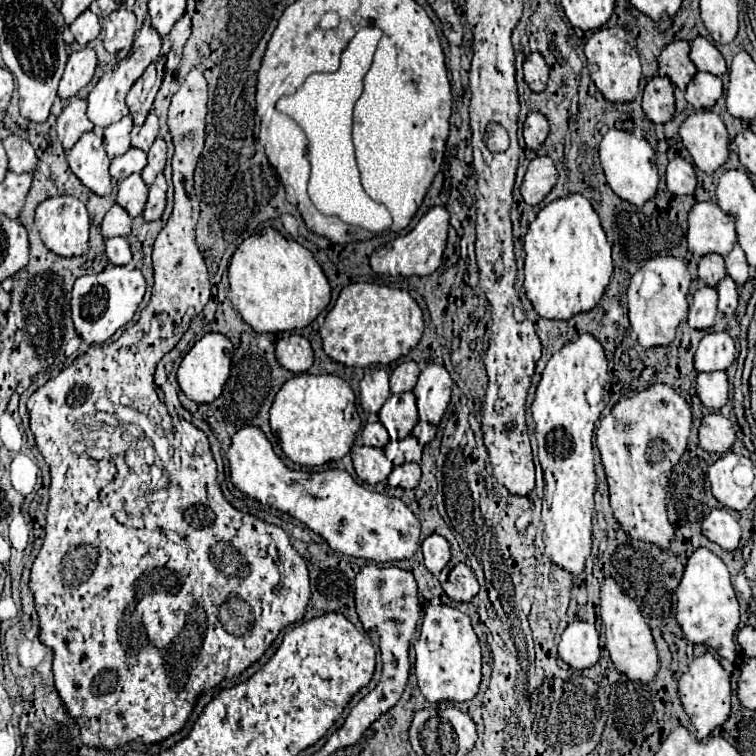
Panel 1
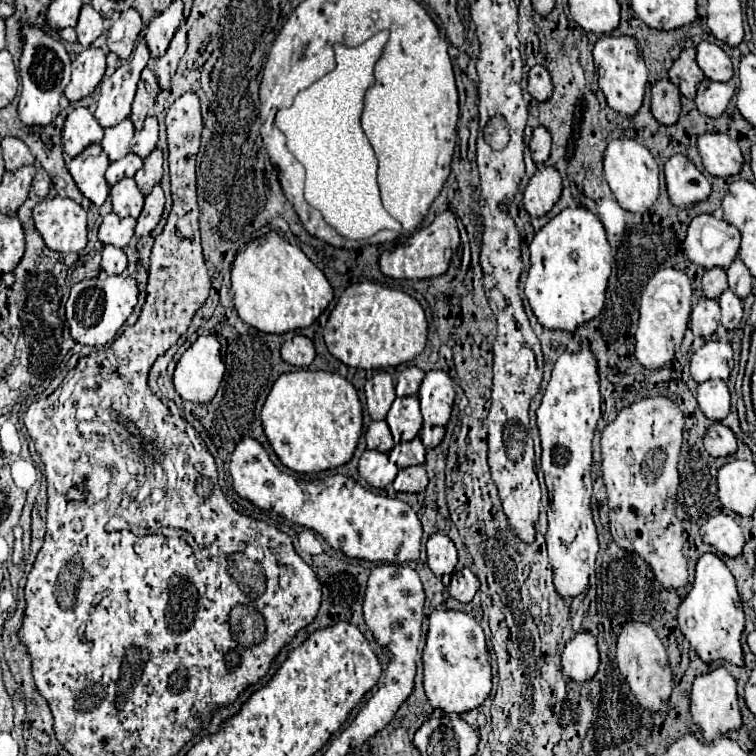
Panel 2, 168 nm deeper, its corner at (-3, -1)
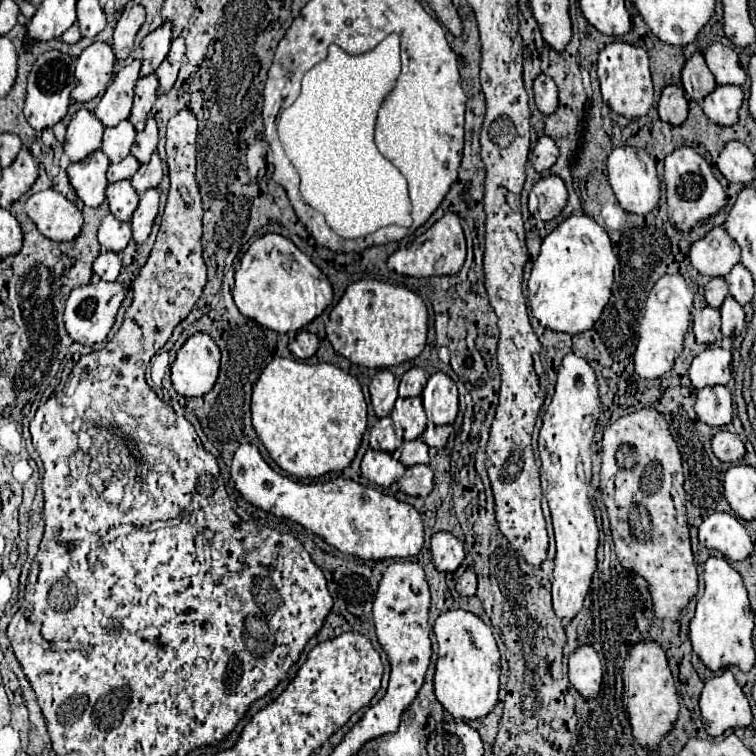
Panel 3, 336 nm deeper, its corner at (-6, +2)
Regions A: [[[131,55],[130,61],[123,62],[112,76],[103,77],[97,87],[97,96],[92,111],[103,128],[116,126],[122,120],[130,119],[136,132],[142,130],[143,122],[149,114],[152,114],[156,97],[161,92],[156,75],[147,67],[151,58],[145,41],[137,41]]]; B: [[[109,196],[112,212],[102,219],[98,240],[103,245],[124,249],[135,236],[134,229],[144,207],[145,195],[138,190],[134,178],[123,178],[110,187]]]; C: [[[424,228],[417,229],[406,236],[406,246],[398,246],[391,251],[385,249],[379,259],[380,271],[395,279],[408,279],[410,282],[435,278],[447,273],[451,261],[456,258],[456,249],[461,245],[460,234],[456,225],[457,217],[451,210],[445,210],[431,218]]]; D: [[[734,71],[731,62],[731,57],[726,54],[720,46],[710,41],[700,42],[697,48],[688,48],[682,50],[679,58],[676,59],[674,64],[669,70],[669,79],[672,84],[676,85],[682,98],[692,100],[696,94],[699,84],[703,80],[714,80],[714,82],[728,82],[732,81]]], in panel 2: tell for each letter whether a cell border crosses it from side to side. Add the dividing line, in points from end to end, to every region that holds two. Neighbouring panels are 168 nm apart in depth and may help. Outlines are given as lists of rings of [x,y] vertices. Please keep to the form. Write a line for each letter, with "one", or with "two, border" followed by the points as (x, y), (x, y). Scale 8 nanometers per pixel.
A: two, border (146, 66), (141, 71), (137, 81), (129, 118)
B: two, border (112, 211), (120, 217), (130, 216), (136, 219)
C: one
D: two, border (695, 49), (695, 61), (705, 78)

